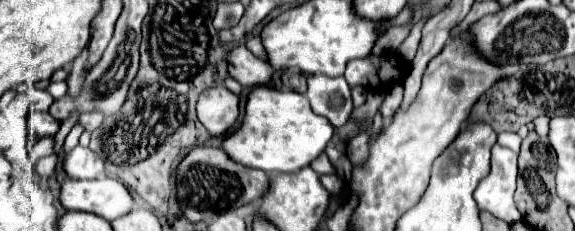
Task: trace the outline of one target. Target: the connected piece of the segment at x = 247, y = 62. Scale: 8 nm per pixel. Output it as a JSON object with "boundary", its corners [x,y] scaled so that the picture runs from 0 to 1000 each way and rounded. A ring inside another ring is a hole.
{"boundary":[[[409,199],[405,216],[398,216],[395,234],[395,303],[398,329],[409,338],[412,355],[419,355],[423,372],[450,372],[450,364],[468,364],[475,303],[471,286],[440,242],[430,208],[423,199]]]}

